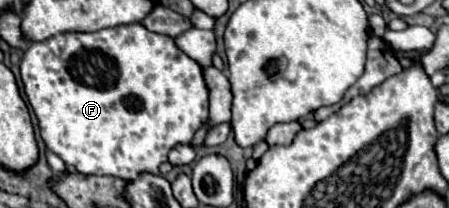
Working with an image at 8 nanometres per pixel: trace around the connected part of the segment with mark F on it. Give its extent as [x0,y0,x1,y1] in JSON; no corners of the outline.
[21,23,209,181]

